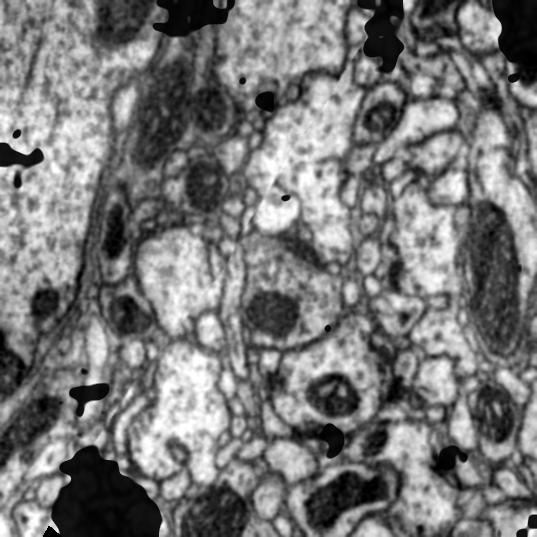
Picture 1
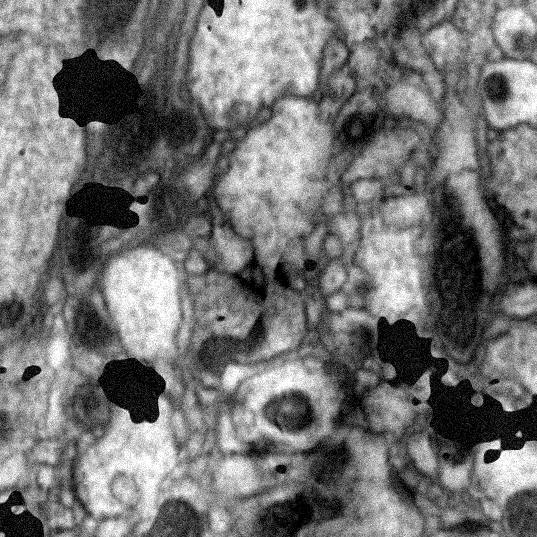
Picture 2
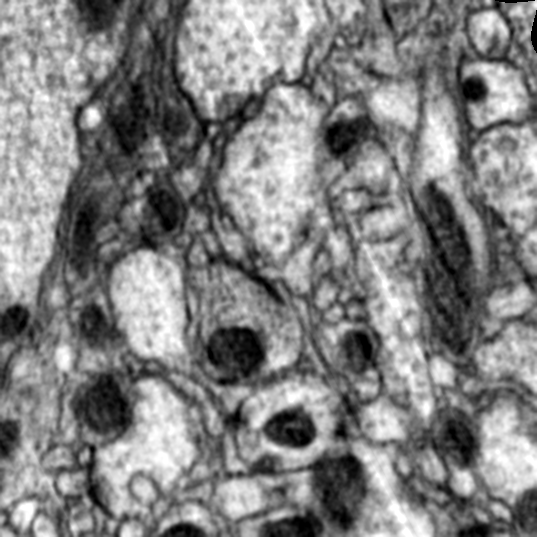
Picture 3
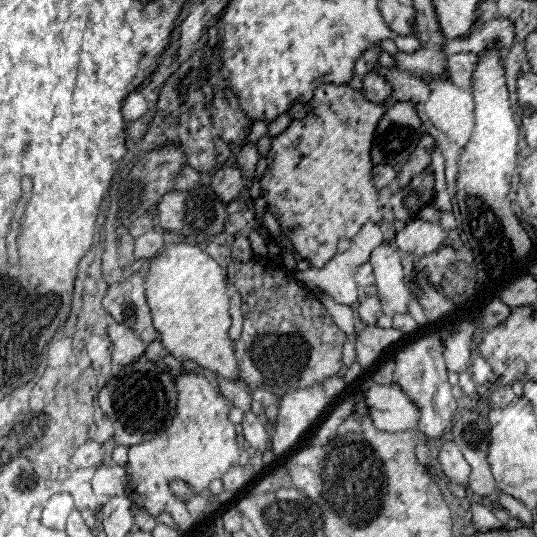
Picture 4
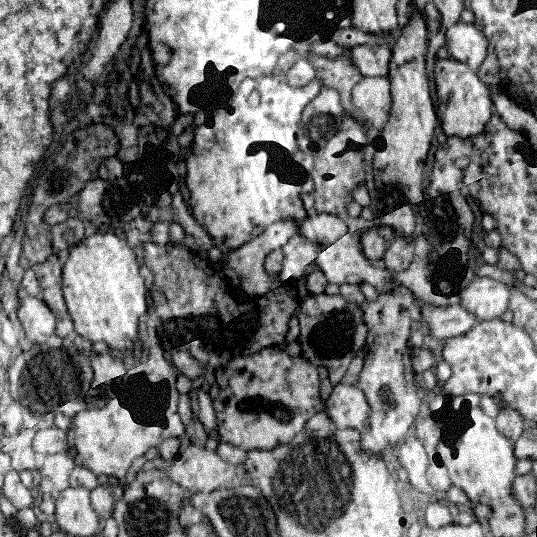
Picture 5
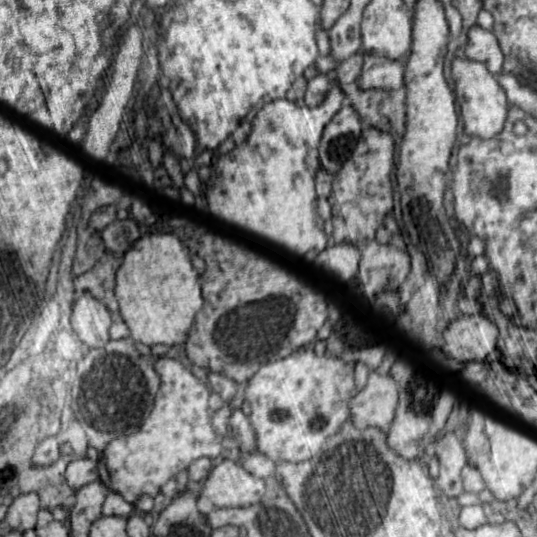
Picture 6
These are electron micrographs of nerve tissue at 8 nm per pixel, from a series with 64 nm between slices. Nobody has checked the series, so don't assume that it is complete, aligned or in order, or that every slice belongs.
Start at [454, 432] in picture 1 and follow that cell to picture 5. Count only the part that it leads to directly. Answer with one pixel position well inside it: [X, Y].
[412, 455]

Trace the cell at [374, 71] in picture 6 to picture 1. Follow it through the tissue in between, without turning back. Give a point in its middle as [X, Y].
[483, 31]

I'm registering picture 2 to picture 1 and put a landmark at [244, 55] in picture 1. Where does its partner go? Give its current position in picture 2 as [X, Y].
[218, 76]

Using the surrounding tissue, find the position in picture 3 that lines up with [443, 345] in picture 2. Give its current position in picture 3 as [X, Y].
[441, 350]

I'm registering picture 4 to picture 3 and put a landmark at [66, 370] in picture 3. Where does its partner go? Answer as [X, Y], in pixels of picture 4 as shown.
[102, 362]

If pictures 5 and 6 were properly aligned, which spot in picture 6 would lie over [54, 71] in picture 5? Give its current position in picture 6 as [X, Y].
[68, 116]

